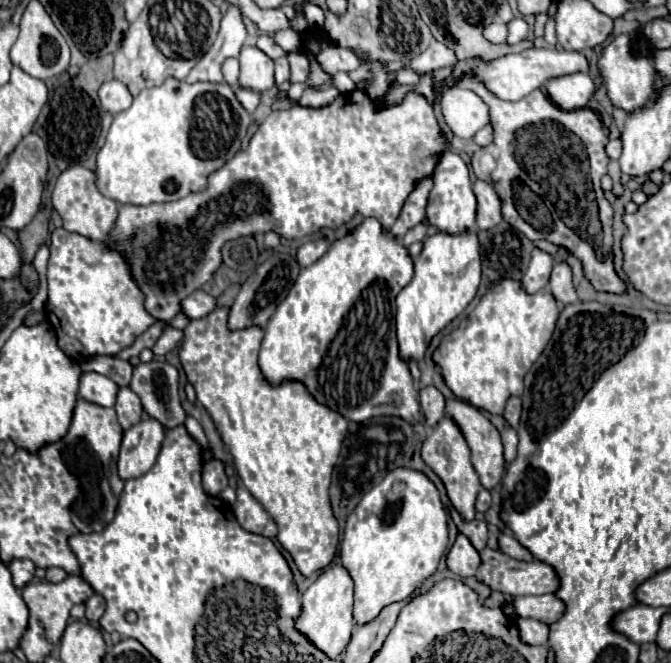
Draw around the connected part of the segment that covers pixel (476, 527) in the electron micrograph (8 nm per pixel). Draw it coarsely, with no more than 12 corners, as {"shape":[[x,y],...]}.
{"shape":[[484,521],[464,523],[460,531],[478,551],[486,547]]}

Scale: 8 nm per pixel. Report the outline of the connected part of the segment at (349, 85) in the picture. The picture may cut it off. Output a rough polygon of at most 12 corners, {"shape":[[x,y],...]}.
{"shape":[[346,73],[332,79],[340,93],[356,89],[354,81]]}

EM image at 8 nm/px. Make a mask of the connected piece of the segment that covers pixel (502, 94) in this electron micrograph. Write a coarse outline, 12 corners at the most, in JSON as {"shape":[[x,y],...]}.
{"shape":[[526,49],[466,75],[518,101],[548,79],[588,71],[578,51]]}

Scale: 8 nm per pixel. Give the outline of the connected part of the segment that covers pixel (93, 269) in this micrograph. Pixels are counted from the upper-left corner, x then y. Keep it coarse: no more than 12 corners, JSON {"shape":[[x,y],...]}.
{"shape":[[54,229],[48,321],[74,361],[156,319],[110,243]]}

